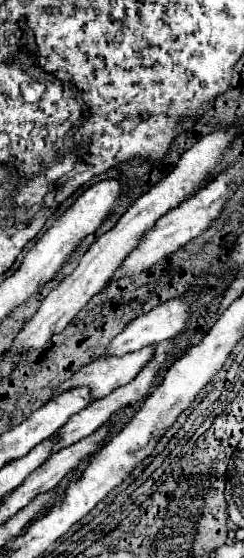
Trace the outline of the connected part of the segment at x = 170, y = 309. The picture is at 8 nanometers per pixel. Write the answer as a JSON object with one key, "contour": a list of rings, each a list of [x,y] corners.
{"contour":[[[171,299],[153,311],[133,319],[109,345],[105,357],[109,355],[127,355],[139,351],[147,345],[157,345],[165,339],[175,337],[177,333],[185,331],[189,323],[189,309],[191,305],[185,299]]]}

